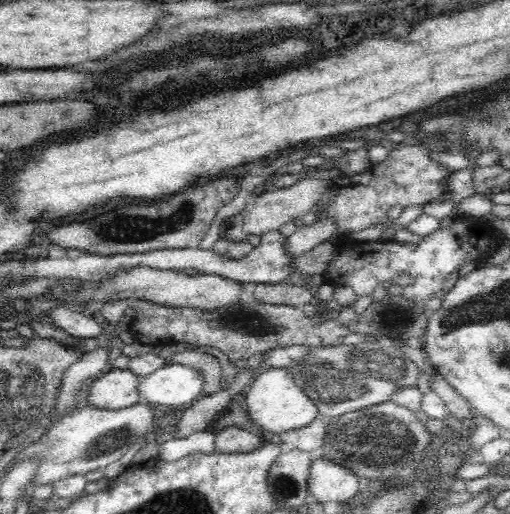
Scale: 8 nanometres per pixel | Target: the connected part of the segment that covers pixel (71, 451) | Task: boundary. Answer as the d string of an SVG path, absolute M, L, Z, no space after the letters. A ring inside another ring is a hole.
M139 401L122 409L100 409L80 407L71 416L62 418L52 426L40 441L34 441L28 449L18 453L18 459L38 455L37 470L33 483L54 483L64 477L82 474L95 469L104 469L114 461L122 459L131 448L131 443L147 432L154 430L158 423L154 419L155 407L146 401Z

